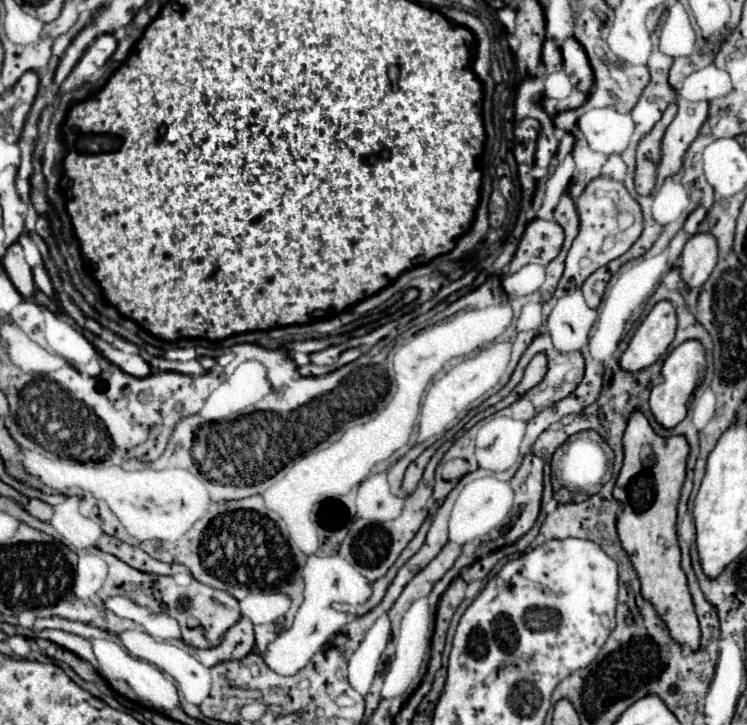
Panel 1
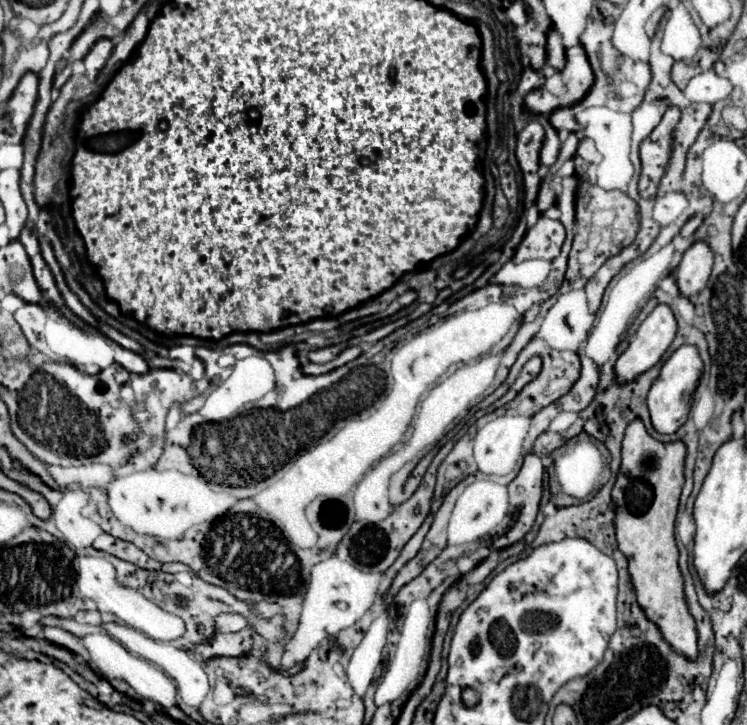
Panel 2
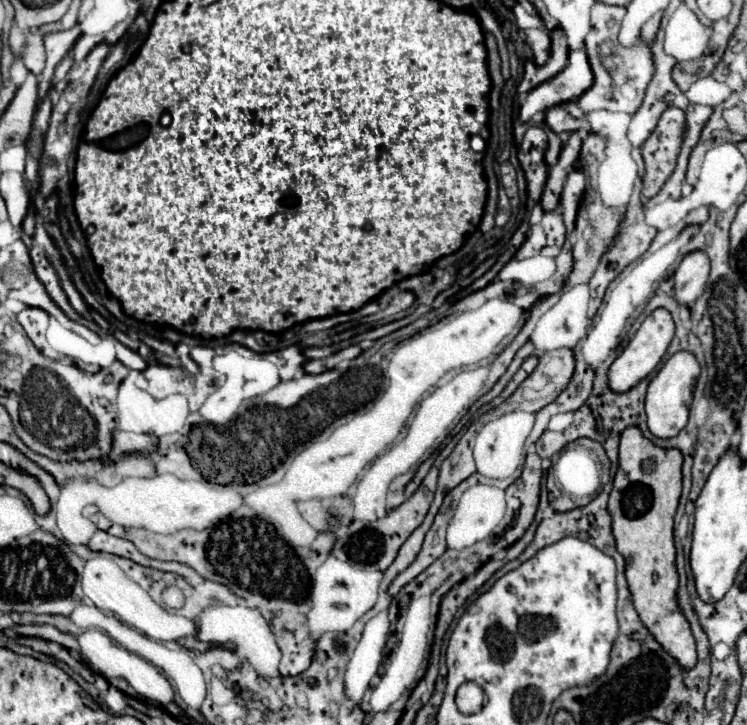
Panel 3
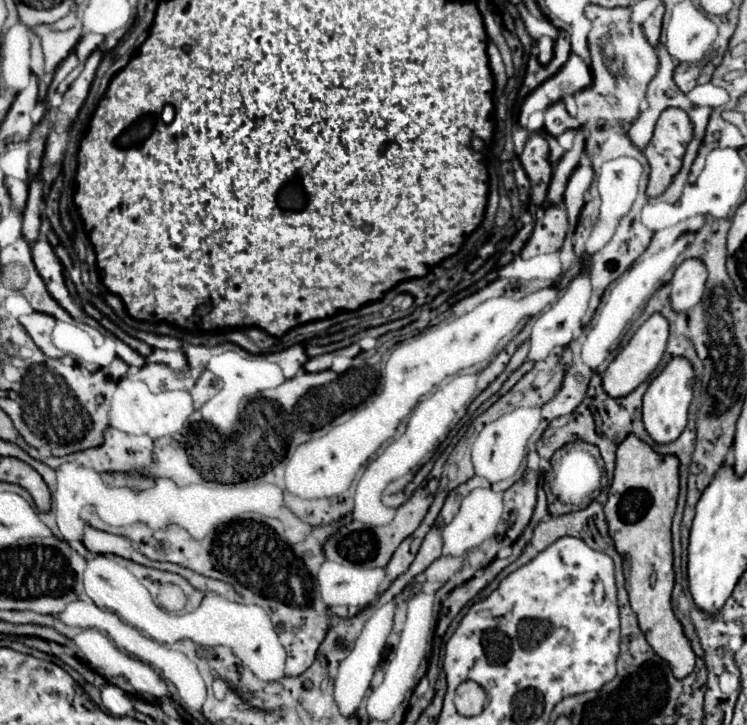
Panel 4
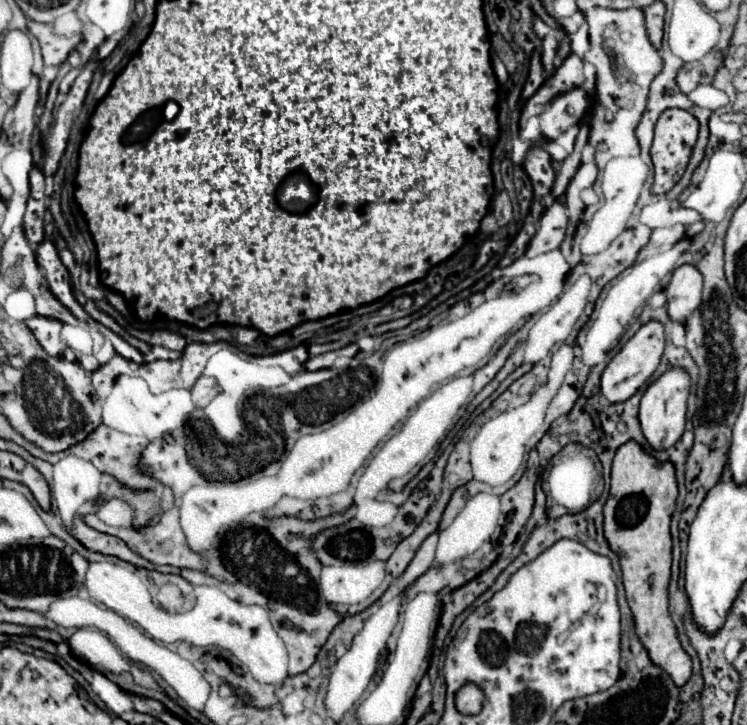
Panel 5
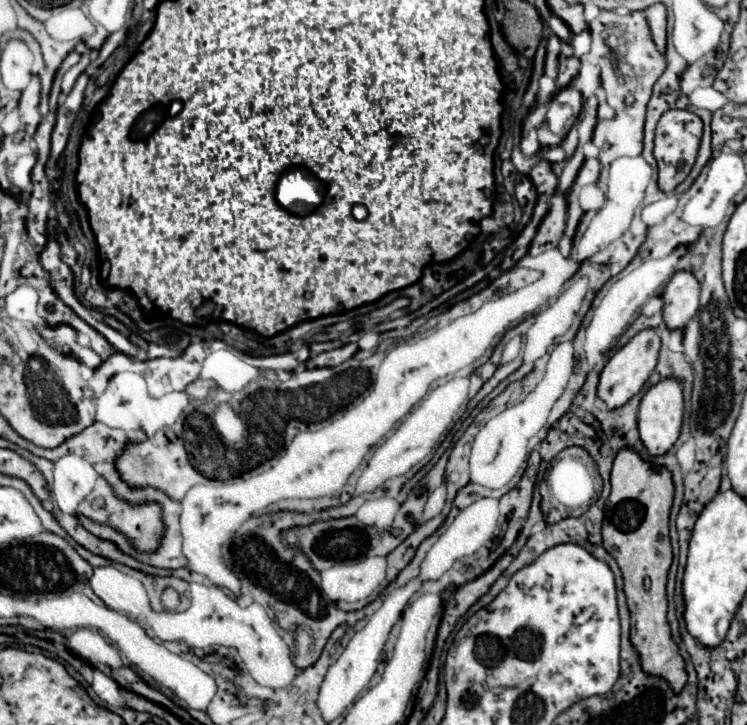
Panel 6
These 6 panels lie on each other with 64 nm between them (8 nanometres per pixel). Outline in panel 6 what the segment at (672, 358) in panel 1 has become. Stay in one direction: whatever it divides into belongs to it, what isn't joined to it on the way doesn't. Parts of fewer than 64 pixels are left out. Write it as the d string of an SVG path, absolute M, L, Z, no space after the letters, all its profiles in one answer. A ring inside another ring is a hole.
M672 378L658 382L642 396L640 410L638 410L638 432L640 432L640 440L646 446L650 456L666 454L678 440L680 426L682 426L682 404L684 404L682 384Z

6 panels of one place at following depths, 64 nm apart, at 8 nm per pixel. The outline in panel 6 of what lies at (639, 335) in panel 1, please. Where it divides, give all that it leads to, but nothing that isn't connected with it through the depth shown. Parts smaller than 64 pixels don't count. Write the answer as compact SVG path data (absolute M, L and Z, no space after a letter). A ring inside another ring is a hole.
M644 330L644 332L638 332L626 346L622 346L610 360L608 364L604 366L602 374L600 374L600 384L598 384L598 392L596 396L610 408L620 408L624 406L632 396L636 396L642 386L646 384L648 376L652 374L656 362L658 362L658 350L660 350L660 338L656 336L656 332L650 330Z

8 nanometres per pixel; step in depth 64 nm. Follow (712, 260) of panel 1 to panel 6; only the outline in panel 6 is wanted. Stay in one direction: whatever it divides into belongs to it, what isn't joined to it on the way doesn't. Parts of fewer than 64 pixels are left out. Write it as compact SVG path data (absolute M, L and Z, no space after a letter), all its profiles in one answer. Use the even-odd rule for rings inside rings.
M676 272L670 284L666 286L662 300L664 300L662 318L668 330L684 328L698 312L700 284L696 284L692 272Z

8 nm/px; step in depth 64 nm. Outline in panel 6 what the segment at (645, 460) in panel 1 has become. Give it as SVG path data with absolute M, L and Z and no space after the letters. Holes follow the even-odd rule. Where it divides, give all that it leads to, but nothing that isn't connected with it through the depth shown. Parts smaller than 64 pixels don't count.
M622 448L612 468L612 492L606 500L602 540L604 548L618 562L624 578L624 592L630 608L630 642L638 652L640 666L650 676L662 676L674 694L686 684L684 660L678 654L666 620L666 576L672 564L668 536L668 514L674 498L672 476L666 468L652 468L630 448Z

